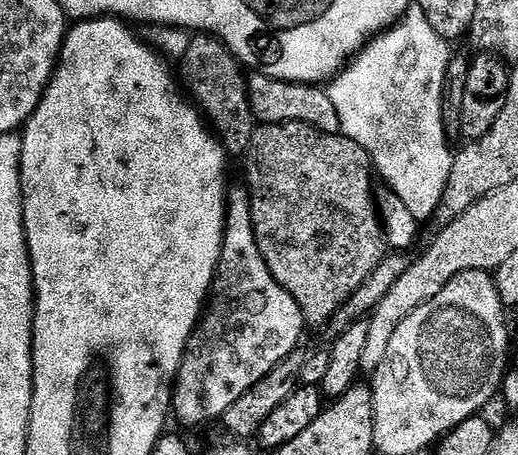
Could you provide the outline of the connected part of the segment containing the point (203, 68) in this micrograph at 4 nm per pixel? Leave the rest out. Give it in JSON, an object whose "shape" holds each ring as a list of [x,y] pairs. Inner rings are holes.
{"shape":[[[197,34],[192,37],[187,52],[180,57],[179,63],[181,63],[179,76],[188,95],[196,101],[200,111],[207,117],[208,123],[215,129],[216,135],[225,145],[226,153],[245,153],[253,137],[255,117],[249,101],[247,76],[246,73],[241,73],[243,71],[241,61],[217,36]]]}

